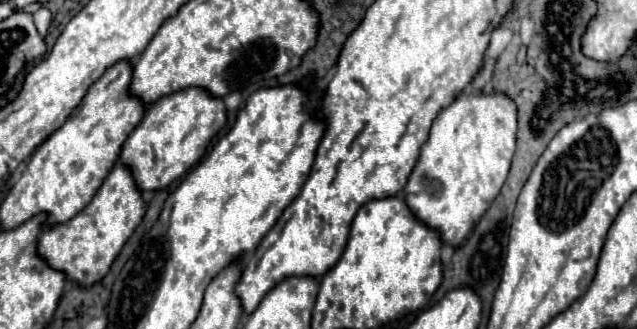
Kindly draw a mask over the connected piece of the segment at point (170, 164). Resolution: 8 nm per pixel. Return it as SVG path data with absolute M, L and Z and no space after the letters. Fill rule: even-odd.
M185 88L153 102L143 122L129 134L123 144L119 162L133 170L141 190L161 190L195 166L205 154L211 138L225 126L227 110L221 98L211 96L205 88Z

